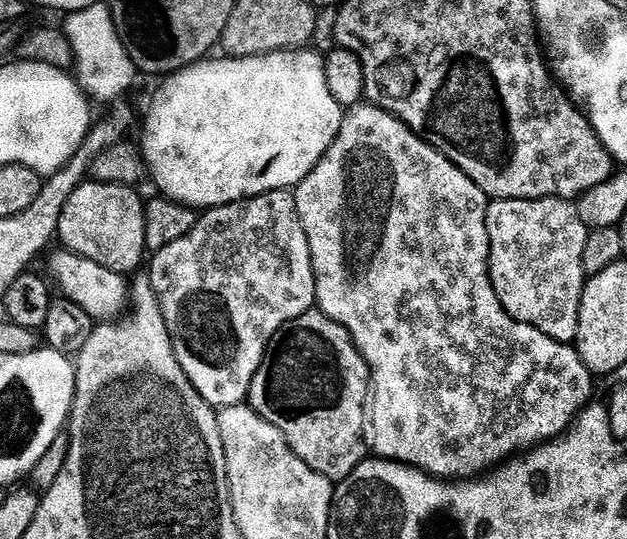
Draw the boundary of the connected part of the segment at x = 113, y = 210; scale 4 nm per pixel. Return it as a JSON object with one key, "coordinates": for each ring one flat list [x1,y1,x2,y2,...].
{"coordinates":[[86,180,73,192,57,223,57,237,66,250,90,257,124,275,136,272,147,253,145,201,130,185]]}

